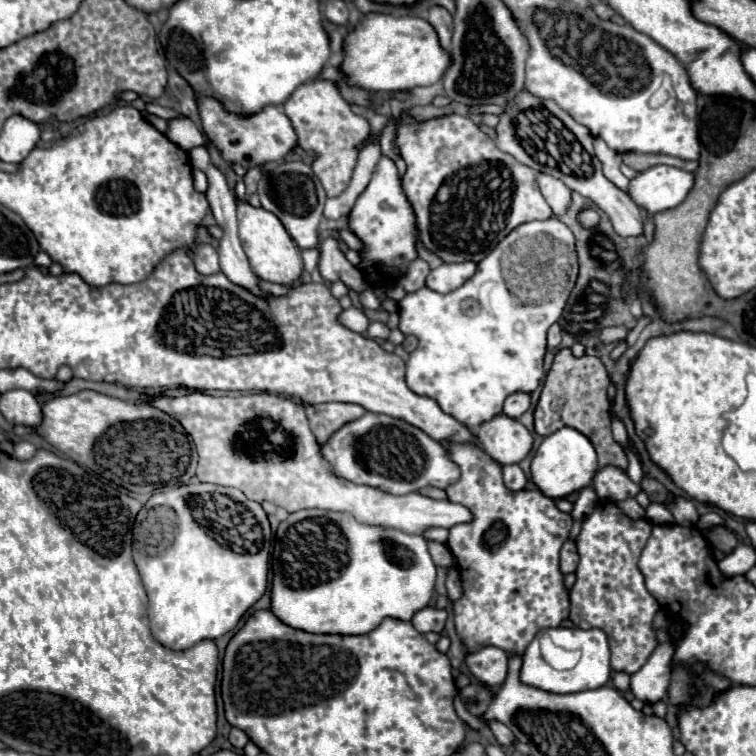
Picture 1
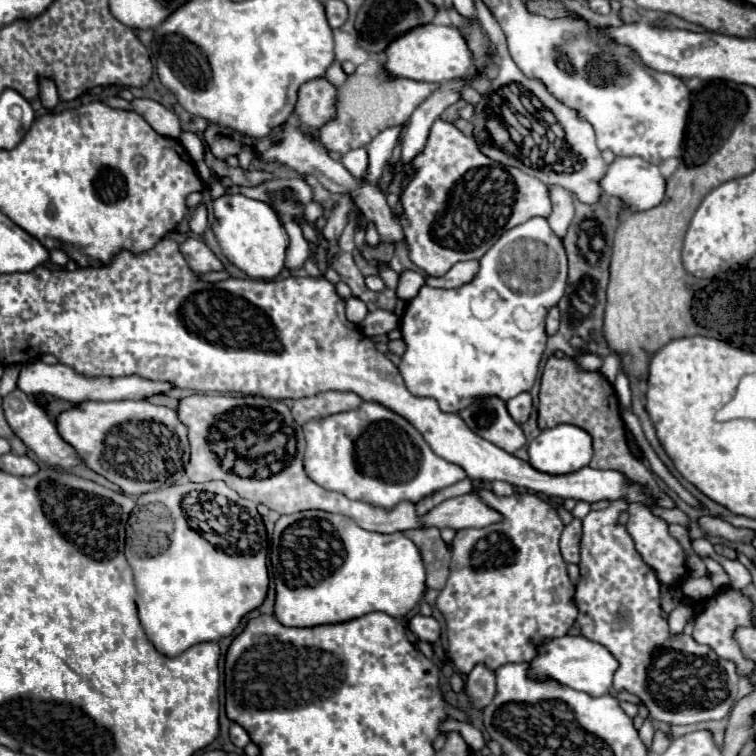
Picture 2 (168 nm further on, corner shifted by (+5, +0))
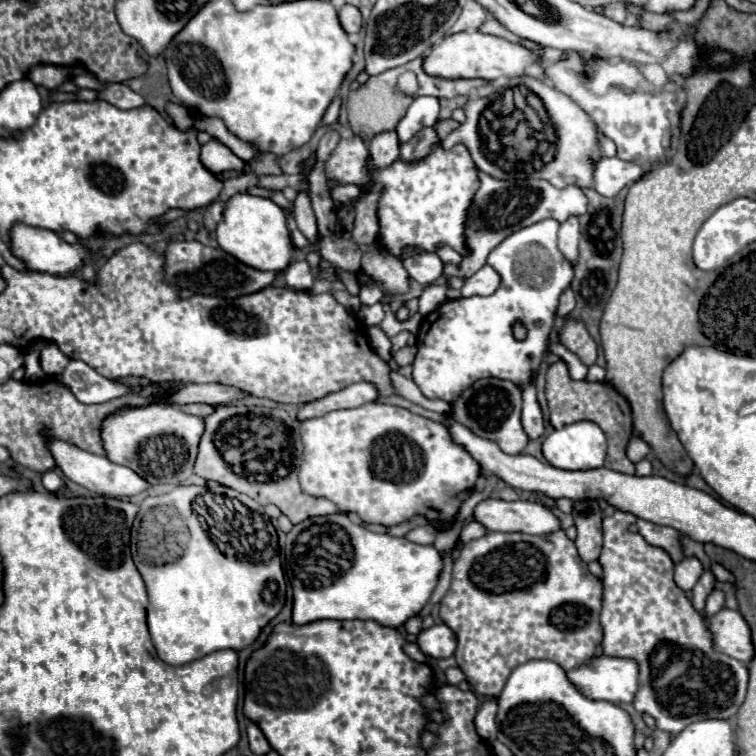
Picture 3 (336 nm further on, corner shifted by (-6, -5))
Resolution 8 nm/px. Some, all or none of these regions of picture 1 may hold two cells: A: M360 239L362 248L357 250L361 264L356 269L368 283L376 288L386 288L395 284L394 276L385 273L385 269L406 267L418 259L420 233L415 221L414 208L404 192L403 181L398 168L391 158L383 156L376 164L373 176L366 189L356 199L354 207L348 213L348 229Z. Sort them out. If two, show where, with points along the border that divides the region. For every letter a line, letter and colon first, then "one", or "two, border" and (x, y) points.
A: one

